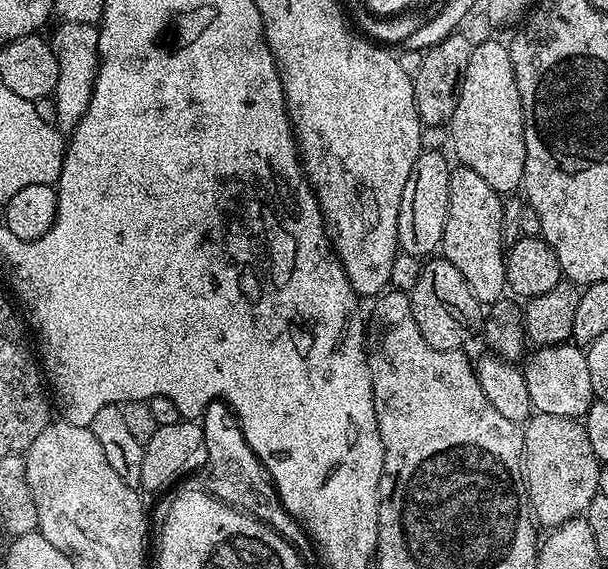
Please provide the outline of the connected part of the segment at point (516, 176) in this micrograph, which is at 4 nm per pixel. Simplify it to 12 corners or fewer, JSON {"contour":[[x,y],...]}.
{"contour":[[505,42],[474,47],[448,124],[453,158],[499,193],[526,164]]}

